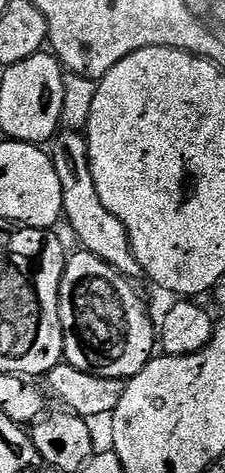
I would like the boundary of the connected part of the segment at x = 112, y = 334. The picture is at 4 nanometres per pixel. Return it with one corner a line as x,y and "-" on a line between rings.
79,249
66,259
60,284
60,324
64,332
64,361
80,372
129,380
134,378
156,354
156,322
150,319
140,295
134,291
135,283
116,268
104,264
87,250

